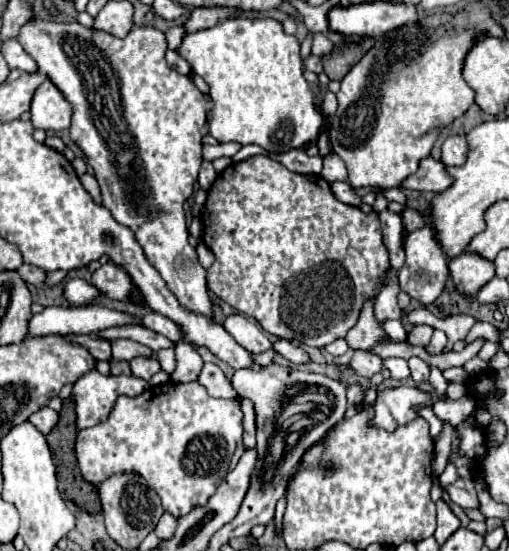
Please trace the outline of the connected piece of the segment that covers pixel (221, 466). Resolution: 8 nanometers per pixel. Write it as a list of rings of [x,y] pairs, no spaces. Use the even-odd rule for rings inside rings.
[[[168,382],[156,388],[148,388],[134,398],[120,396],[108,420],[78,432],[76,456],[82,476],[92,484],[100,484],[116,472],[134,472],[142,476],[148,486],[160,496],[164,510],[180,518],[192,512],[192,508],[204,506],[208,498],[216,492],[220,482],[226,478],[226,474],[238,464],[240,456],[244,454],[242,434],[242,410],[238,400],[212,398],[198,382]]]

